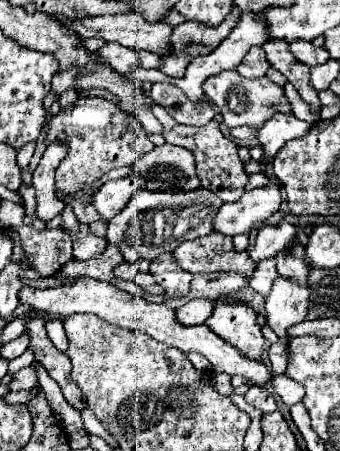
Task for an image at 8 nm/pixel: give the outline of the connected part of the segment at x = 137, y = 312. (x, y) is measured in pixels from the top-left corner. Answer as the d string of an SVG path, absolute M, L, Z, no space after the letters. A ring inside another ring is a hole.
M57 273L55 279L67 279L69 283L61 283L57 287L47 287L47 289L35 289L35 287L25 285L19 291L19 301L23 305L29 305L31 311L43 319L65 321L67 317L71 317L75 313L93 313L99 319L103 319L111 325L117 325L121 329L143 331L143 333L151 335L153 339L167 343L169 347L175 347L183 353L199 353L199 355L207 357L217 373L241 375L247 381L251 381L251 385L261 387L261 389L267 389L273 381L273 371L267 363L245 357L237 347L233 347L225 339L217 337L207 325L181 325L175 319L175 309L167 307L165 303L149 303L145 299L131 297L129 293L117 289L113 283L97 281L91 277L61 277Z

